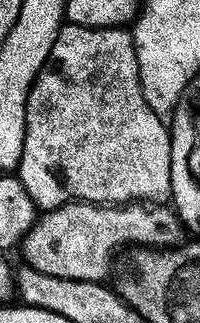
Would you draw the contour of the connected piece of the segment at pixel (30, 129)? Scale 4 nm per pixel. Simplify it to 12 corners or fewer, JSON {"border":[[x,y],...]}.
{"border":[[65,23],[26,106],[37,209],[167,201],[127,27]]}

